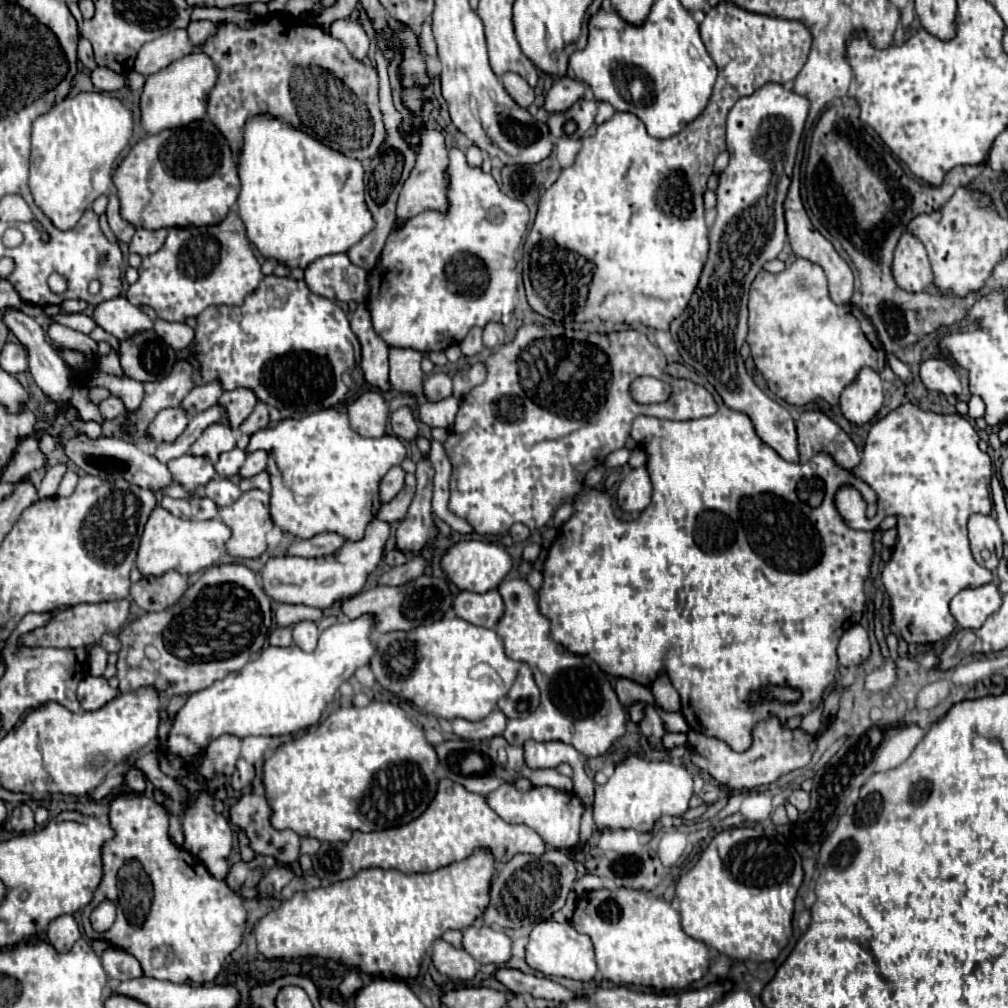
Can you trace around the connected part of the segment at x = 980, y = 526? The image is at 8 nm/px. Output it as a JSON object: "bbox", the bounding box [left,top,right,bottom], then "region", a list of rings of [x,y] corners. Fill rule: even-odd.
{"bbox":[968,514,1002,570],"region":[[[972,514],[968,520],[968,538],[976,562],[994,570],[1002,556],[1002,532],[998,530],[996,520],[986,514]],[[984,554],[988,554],[988,558],[984,558]]]}

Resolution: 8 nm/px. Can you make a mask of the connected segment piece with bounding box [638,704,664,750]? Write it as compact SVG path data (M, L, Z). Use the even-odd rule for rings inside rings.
M648 704L644 708L644 718L638 722L638 726L640 726L642 734L648 738L648 742L654 748L662 750L660 742L662 742L662 736L664 736L664 724L662 724L662 720L660 720L660 716L658 716L658 712L652 704Z

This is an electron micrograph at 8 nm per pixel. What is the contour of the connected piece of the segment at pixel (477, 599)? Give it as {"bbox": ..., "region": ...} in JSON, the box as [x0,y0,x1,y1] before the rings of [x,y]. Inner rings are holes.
{"bbox":[454,590,504,628],"region":[[[490,590],[484,594],[478,592],[460,592],[454,600],[454,612],[476,624],[476,626],[484,626],[484,628],[494,628],[500,618],[504,616],[504,602],[502,596],[498,594],[498,590]]]}

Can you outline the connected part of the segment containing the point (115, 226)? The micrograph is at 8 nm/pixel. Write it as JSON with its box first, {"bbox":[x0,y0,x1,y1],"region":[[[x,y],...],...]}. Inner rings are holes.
{"bbox":[106,192,134,242],"region":[[[108,192],[108,206],[106,206],[106,218],[108,218],[108,224],[112,228],[112,232],[116,234],[116,238],[120,242],[130,242],[130,238],[134,236],[134,226],[128,224],[126,220],[122,220],[120,216],[120,210],[118,210],[118,196],[116,192]]]}

